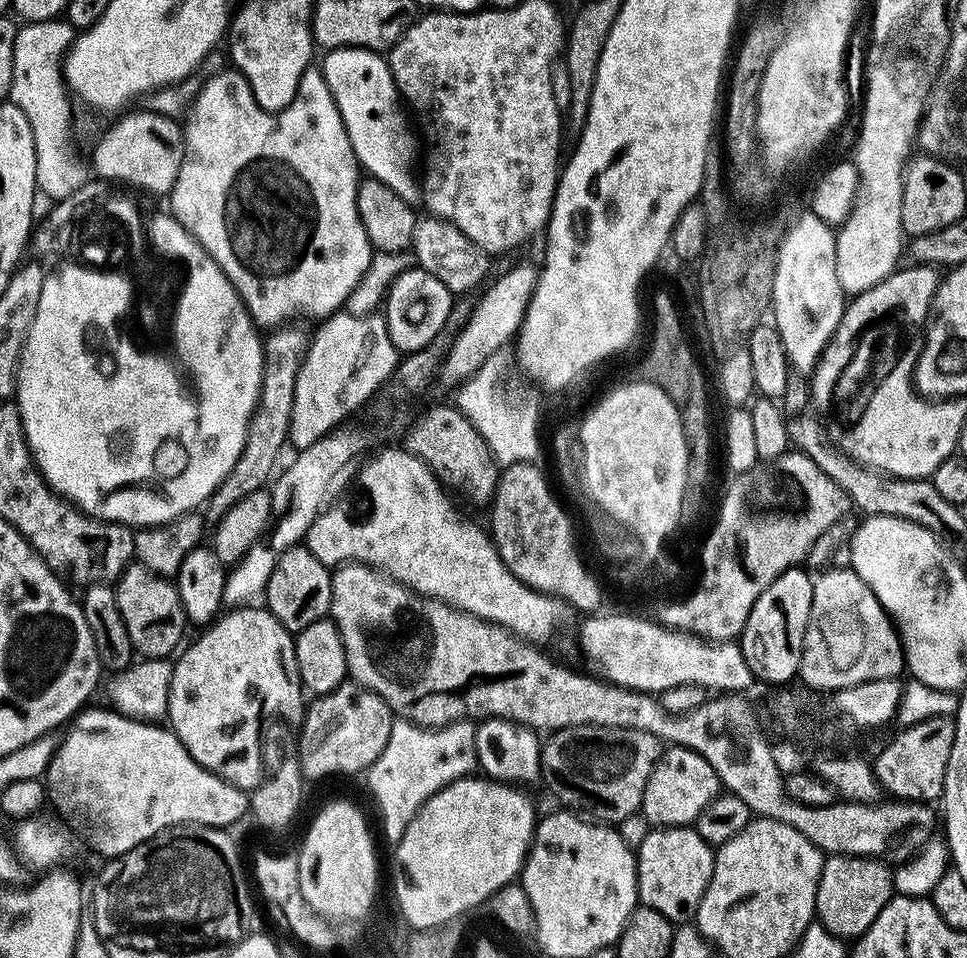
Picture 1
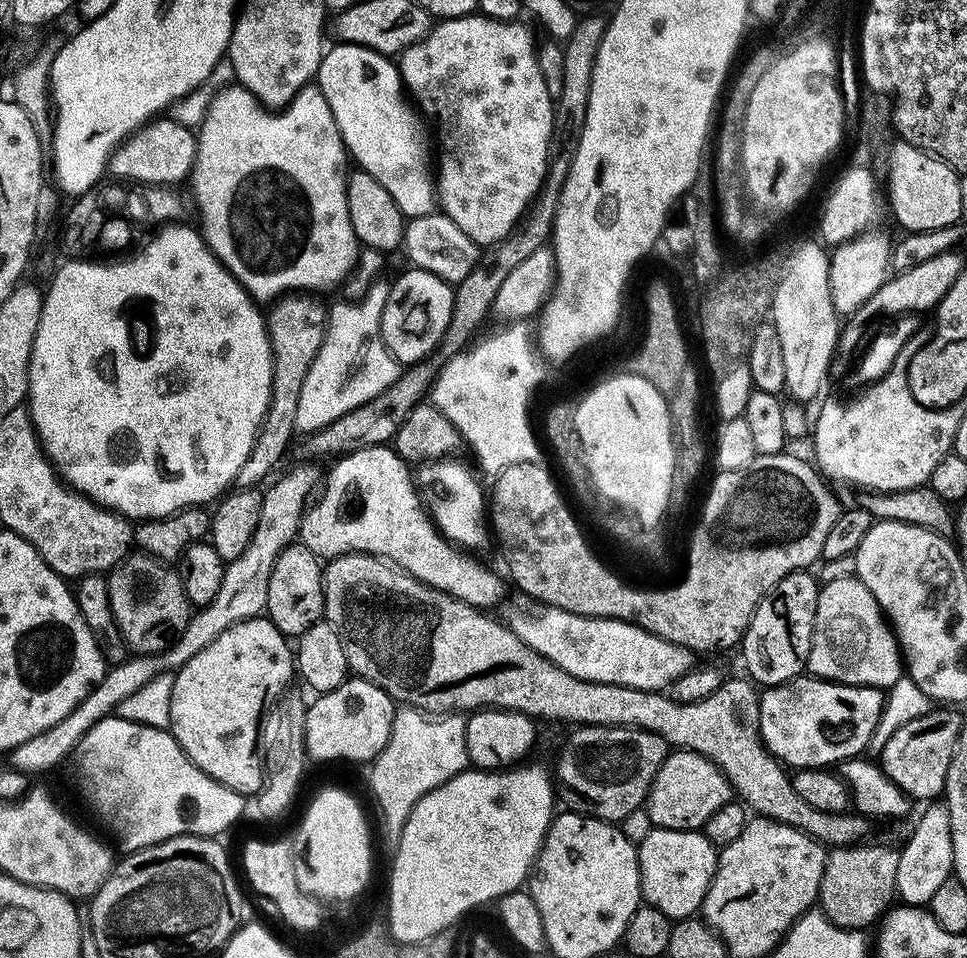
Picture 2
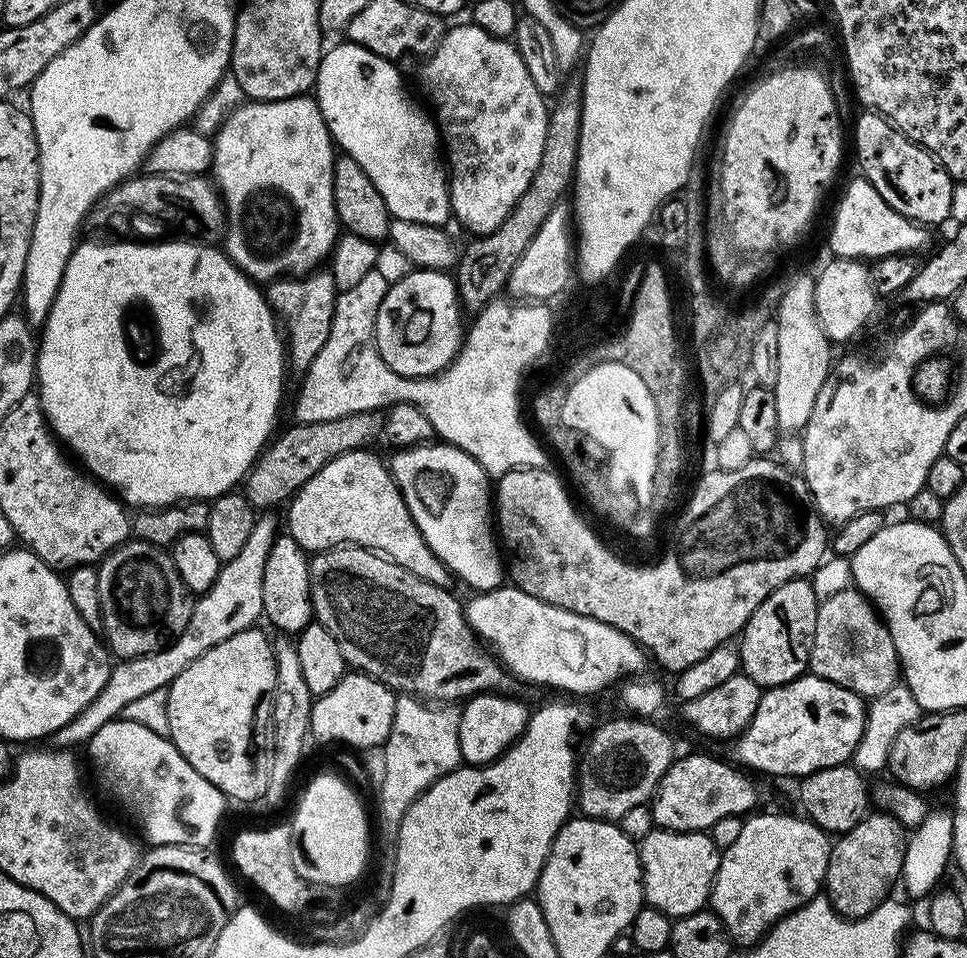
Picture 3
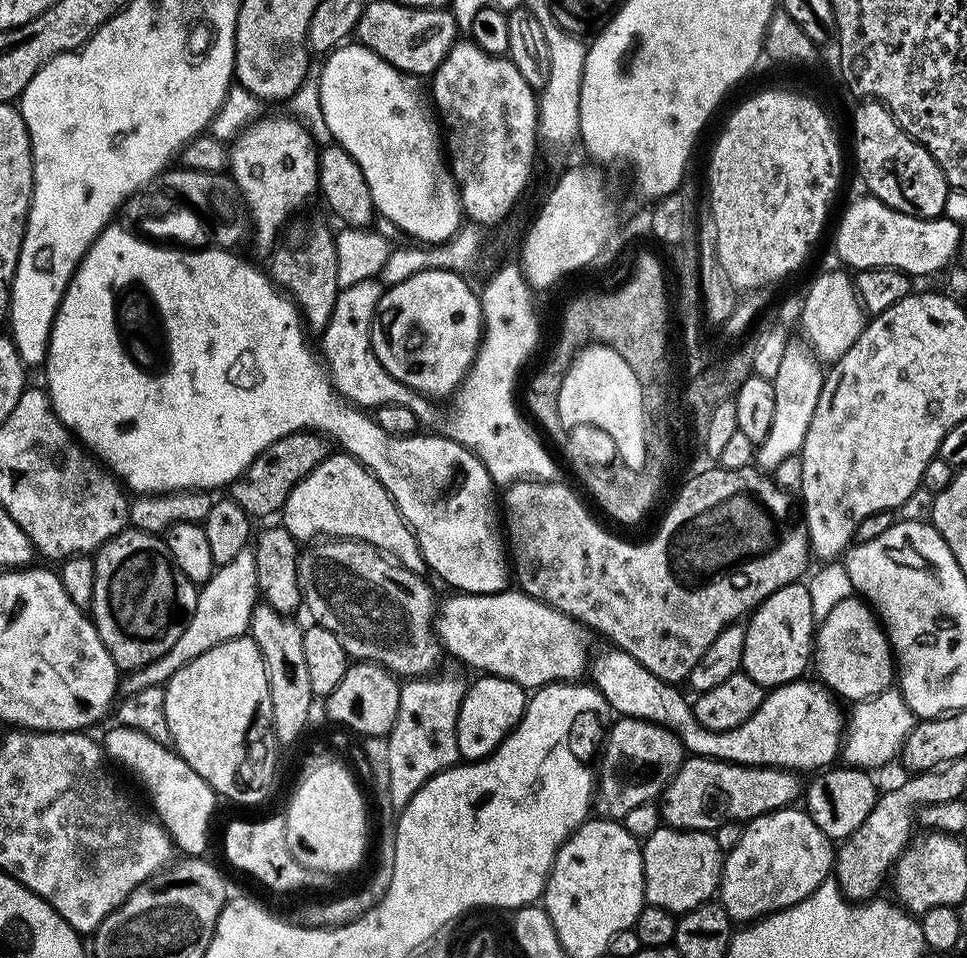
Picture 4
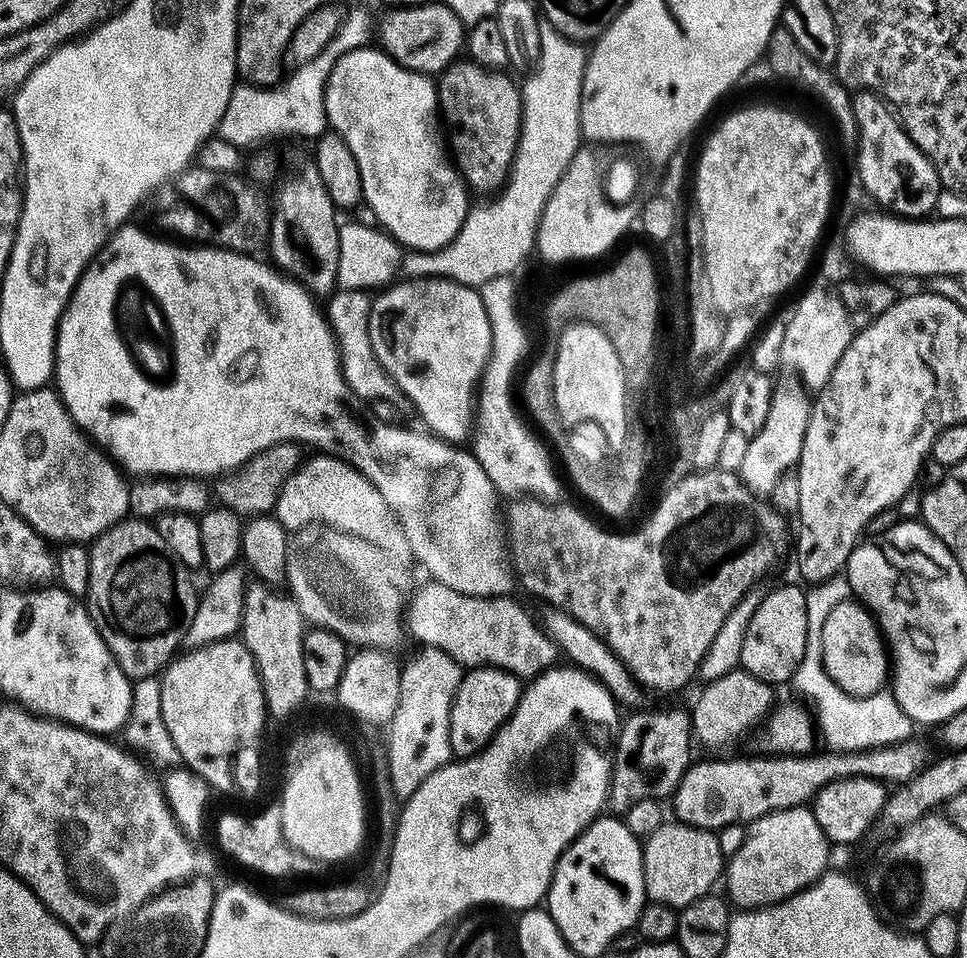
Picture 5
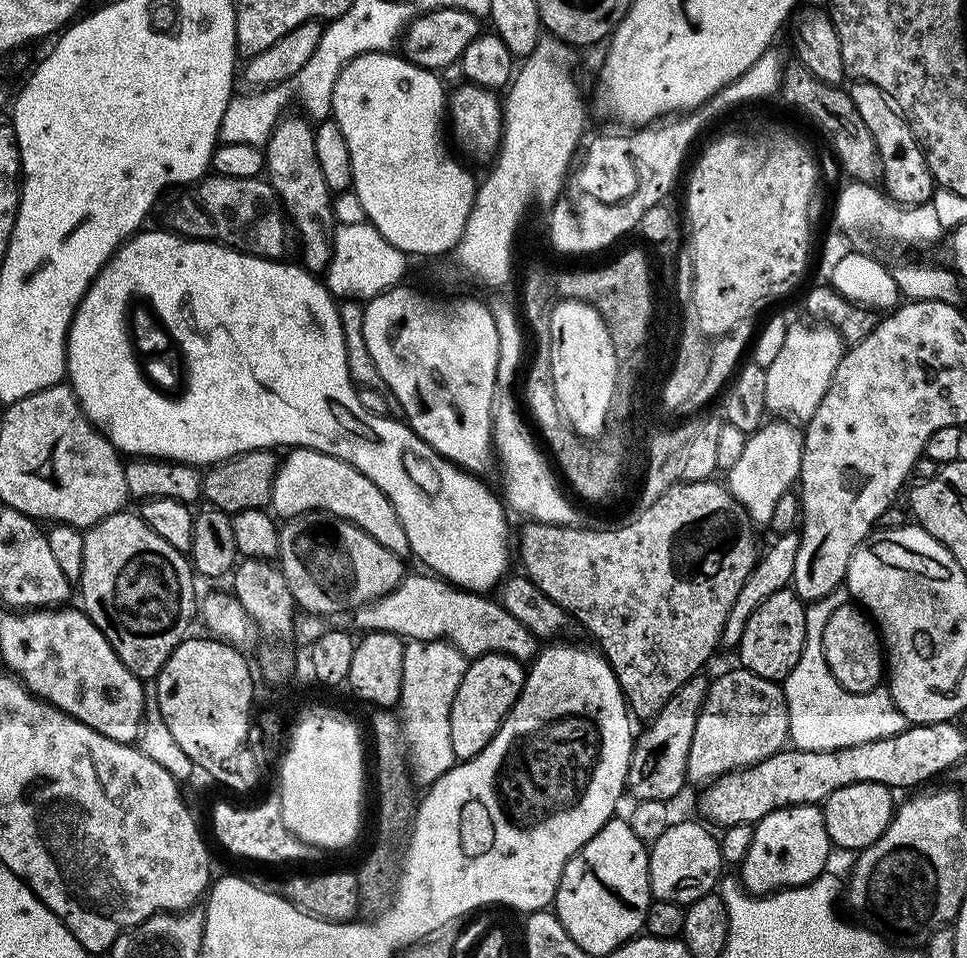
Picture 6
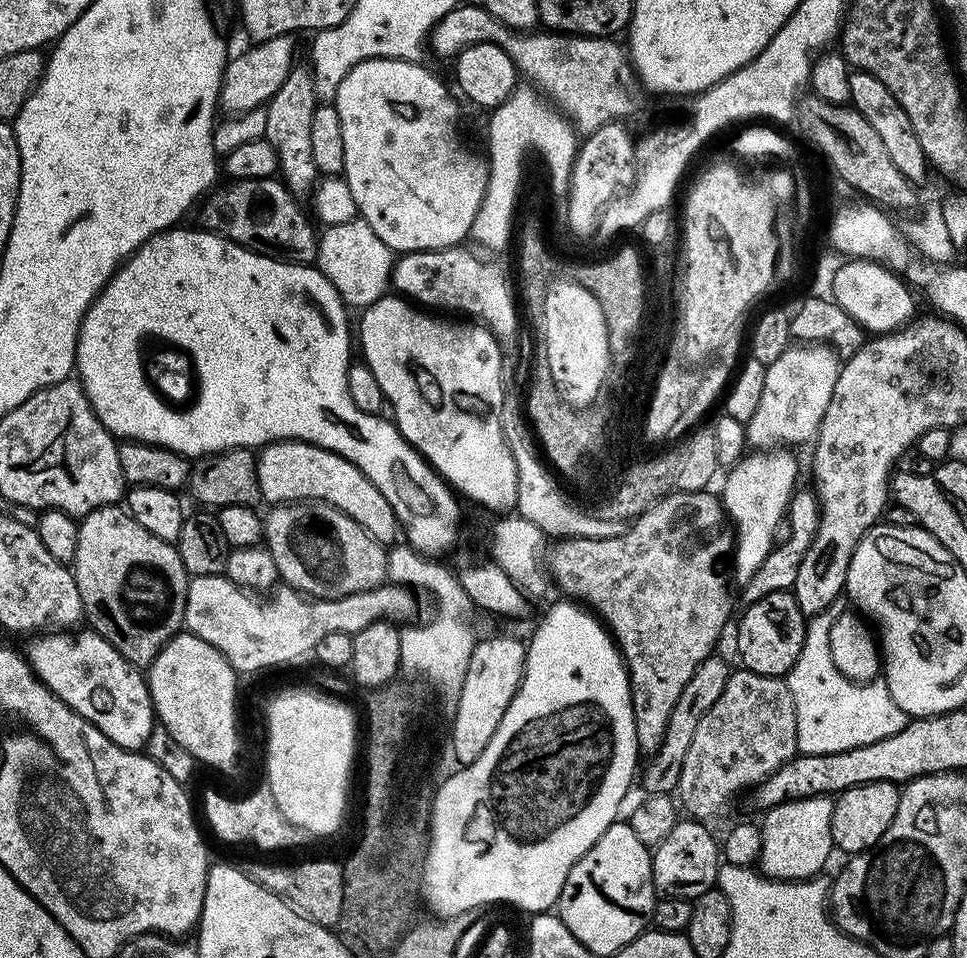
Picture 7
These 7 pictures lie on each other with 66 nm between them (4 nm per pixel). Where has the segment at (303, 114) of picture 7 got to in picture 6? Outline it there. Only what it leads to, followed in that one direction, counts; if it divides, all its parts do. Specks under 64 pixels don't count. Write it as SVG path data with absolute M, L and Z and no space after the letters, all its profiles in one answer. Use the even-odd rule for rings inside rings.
M284 114L273 126L272 133L263 145L264 166L266 179L272 189L278 194L280 205L283 206L287 219L294 229L294 236L300 239L300 256L303 267L313 274L324 274L328 271L328 264L332 261L332 234L334 231L332 189L326 186L326 178L322 174L322 166L318 166L318 154L314 147L314 128L303 115L290 116Z

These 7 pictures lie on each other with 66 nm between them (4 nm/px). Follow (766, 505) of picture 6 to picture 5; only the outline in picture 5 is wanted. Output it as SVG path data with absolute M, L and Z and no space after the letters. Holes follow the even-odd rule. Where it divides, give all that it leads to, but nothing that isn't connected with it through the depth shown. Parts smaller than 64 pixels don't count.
M786 378L772 389L770 414L762 425L762 430L749 439L746 446L746 458L738 473L751 492L769 494L774 490L774 484L782 472L795 468L800 462L802 442L806 438L808 413L810 411L810 396L804 384L796 378ZM808 395L808 396L807 396Z

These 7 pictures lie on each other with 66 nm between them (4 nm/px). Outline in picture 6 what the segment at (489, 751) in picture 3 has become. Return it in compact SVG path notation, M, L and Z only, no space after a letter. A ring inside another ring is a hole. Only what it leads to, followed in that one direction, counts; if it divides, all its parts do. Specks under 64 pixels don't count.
M501 652L475 657L469 663L450 710L450 746L454 746L457 761L474 758L490 742L490 738L498 734L502 722L520 697L525 675L526 668L521 661Z

